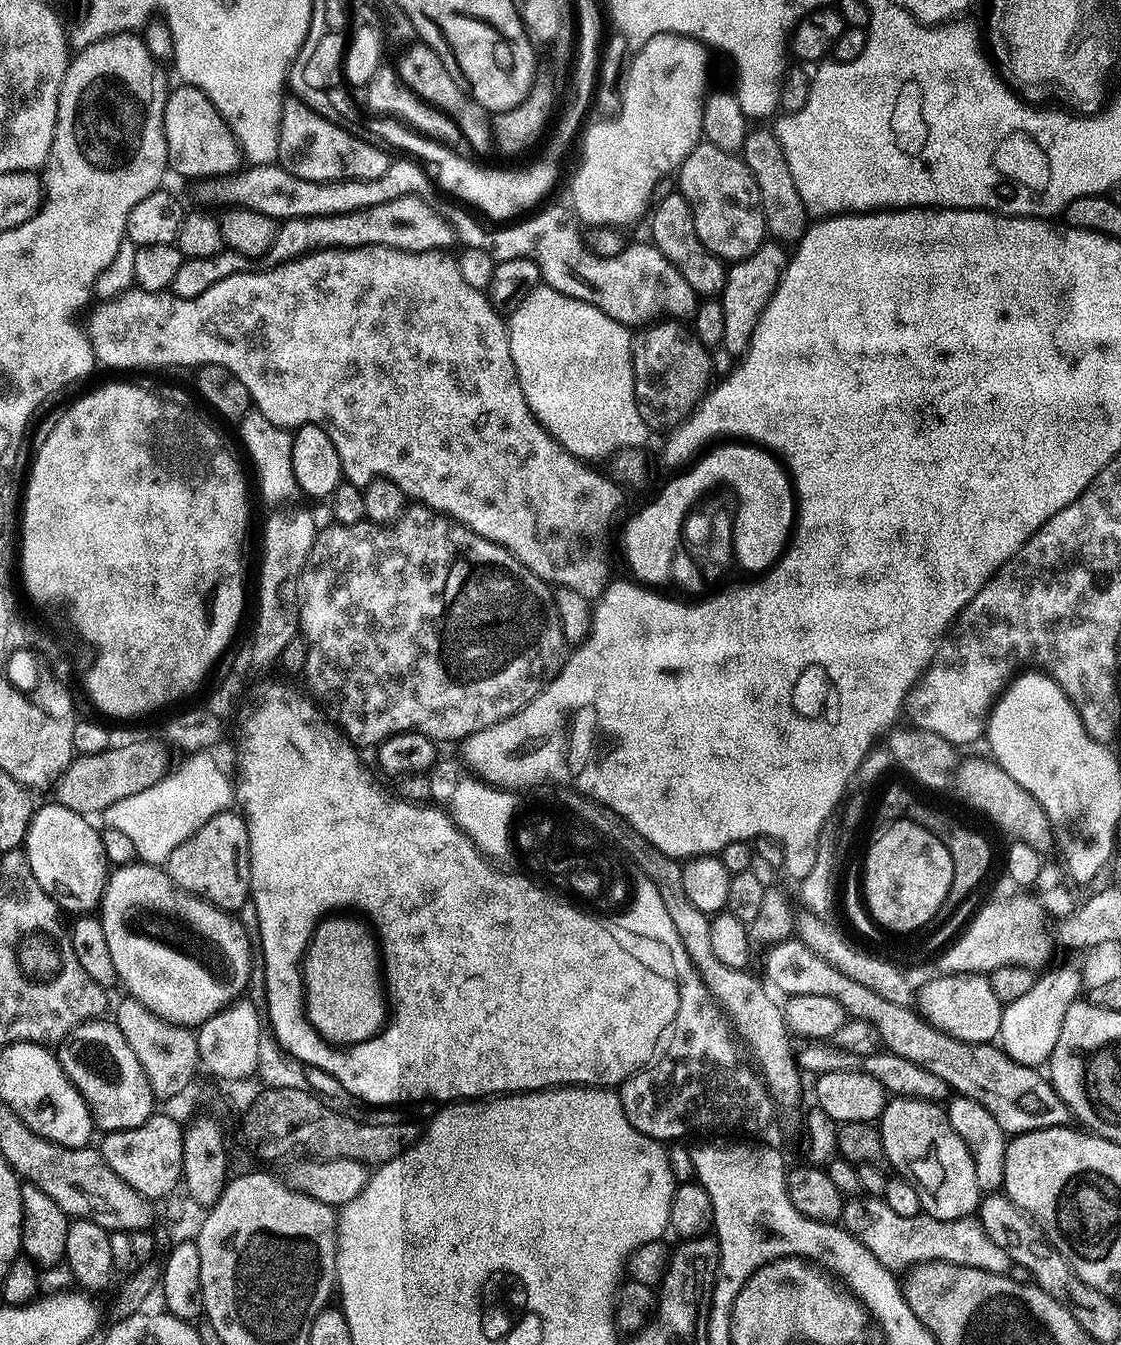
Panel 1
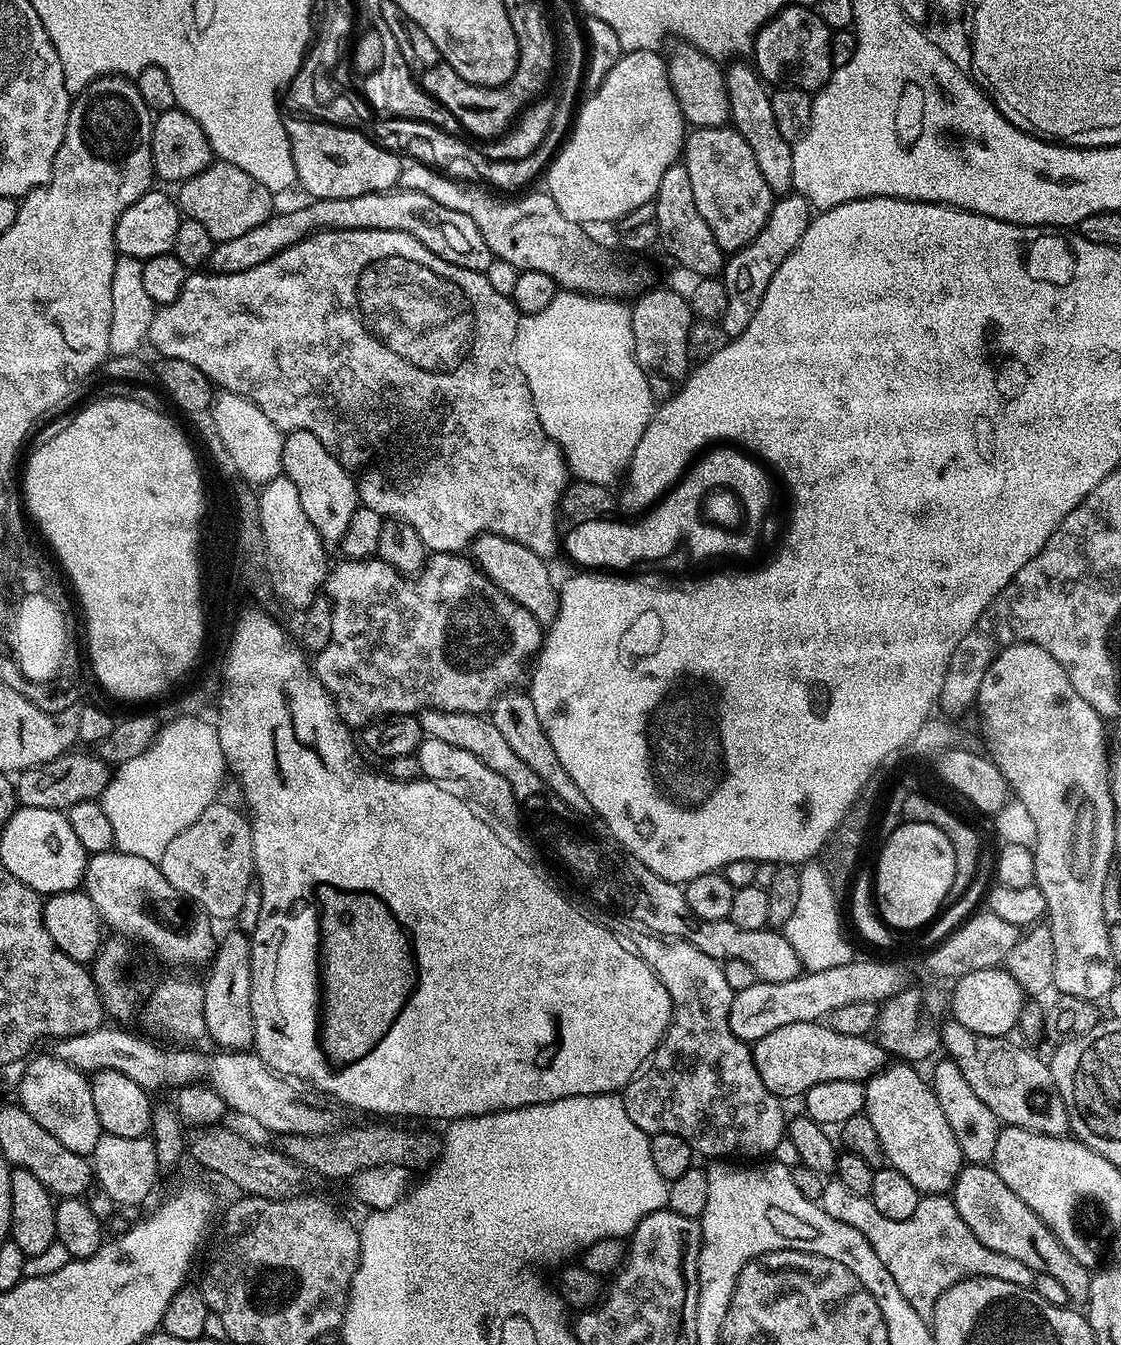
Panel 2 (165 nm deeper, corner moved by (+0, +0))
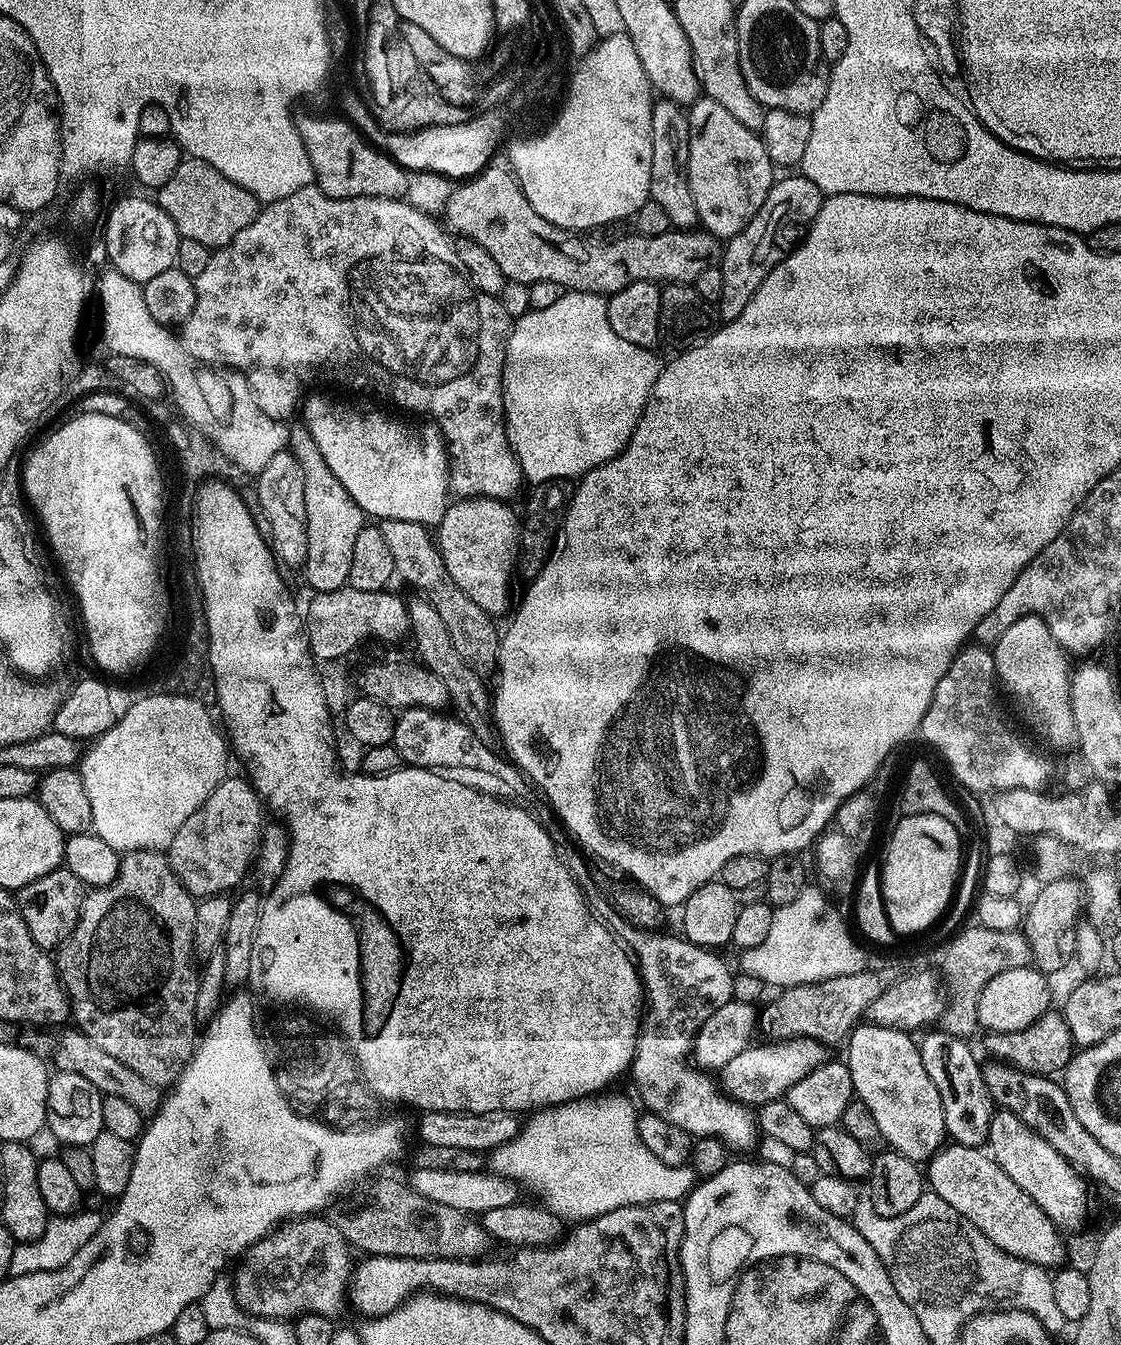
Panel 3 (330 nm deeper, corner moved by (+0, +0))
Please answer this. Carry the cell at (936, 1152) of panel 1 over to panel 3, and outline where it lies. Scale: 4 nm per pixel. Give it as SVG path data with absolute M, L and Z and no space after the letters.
M861 1023L847 1037L846 1063L852 1071L855 1099L866 1102L882 1129L882 1138L891 1151L917 1162L927 1162L946 1140L944 1111L938 1089L930 1082L917 1041L907 1032Z

